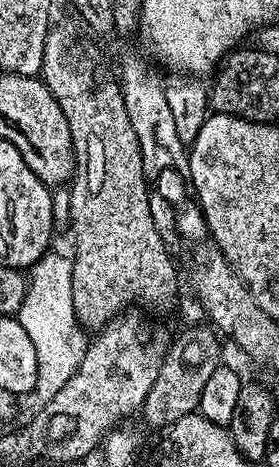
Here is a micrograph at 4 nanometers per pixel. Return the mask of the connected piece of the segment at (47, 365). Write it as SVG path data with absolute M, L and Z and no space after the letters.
M47 251L29 269L24 302L16 313L20 326L24 326L24 330L28 330L28 338L32 338L32 346L36 346L36 392L42 395L43 401L52 399L60 390L64 390L64 382L76 374L88 343L87 333L76 318L72 304L73 259L54 251Z

